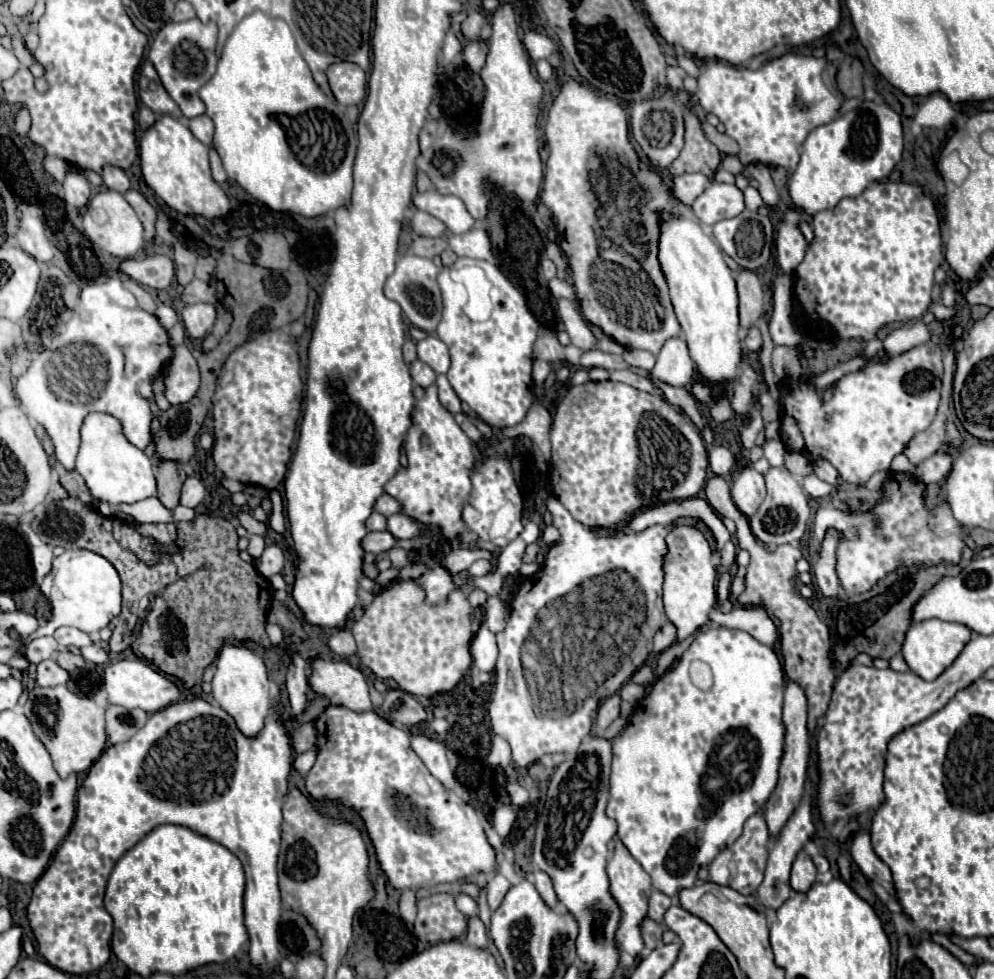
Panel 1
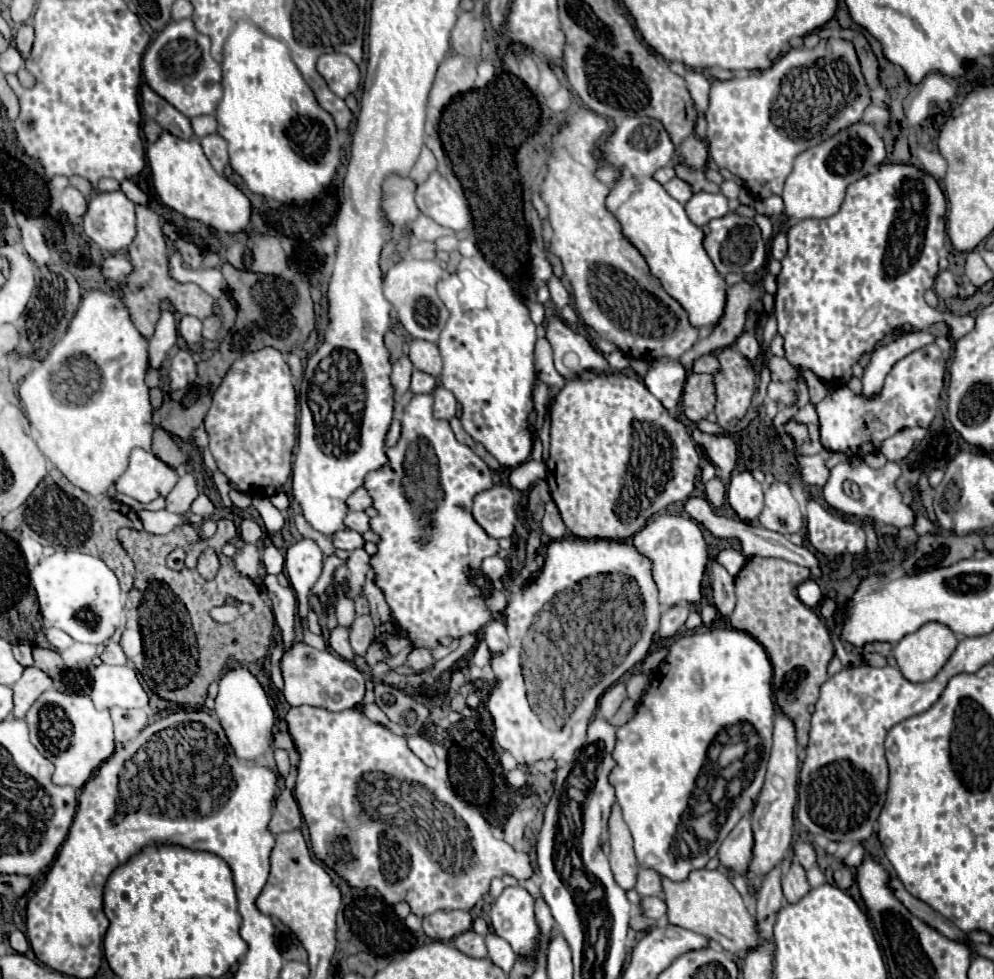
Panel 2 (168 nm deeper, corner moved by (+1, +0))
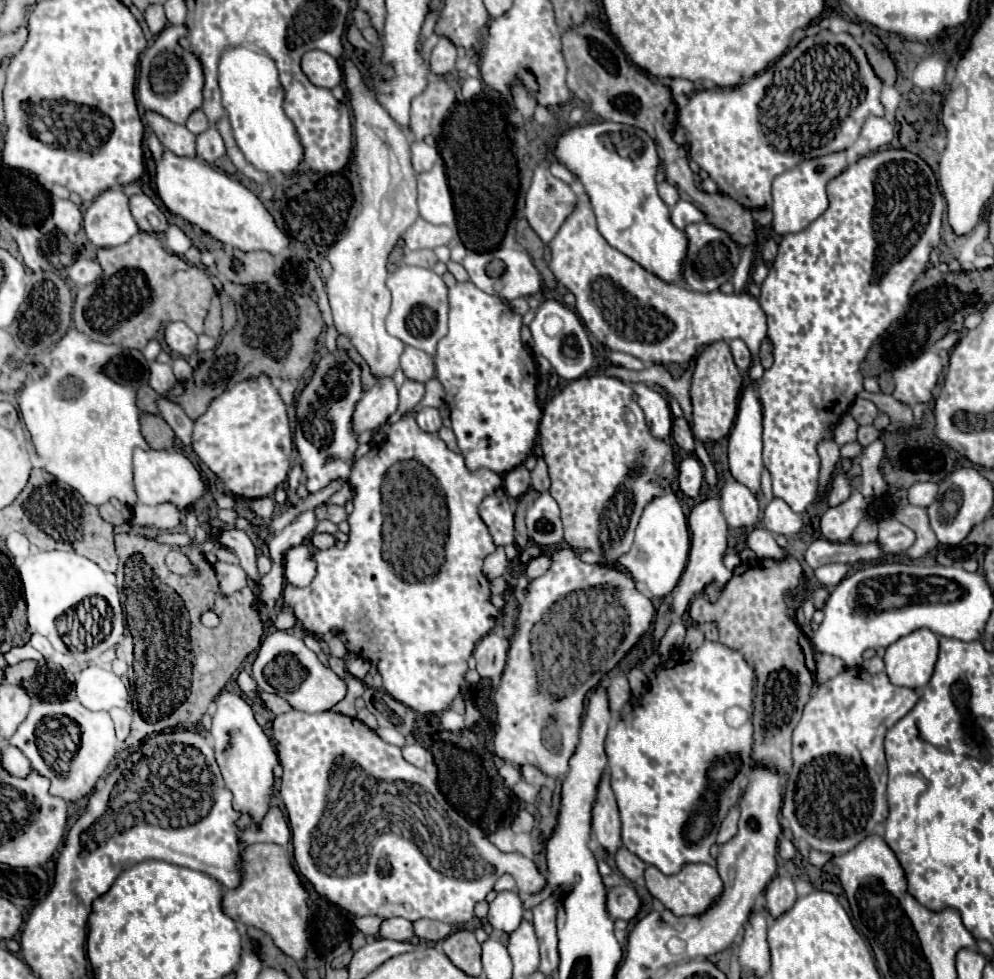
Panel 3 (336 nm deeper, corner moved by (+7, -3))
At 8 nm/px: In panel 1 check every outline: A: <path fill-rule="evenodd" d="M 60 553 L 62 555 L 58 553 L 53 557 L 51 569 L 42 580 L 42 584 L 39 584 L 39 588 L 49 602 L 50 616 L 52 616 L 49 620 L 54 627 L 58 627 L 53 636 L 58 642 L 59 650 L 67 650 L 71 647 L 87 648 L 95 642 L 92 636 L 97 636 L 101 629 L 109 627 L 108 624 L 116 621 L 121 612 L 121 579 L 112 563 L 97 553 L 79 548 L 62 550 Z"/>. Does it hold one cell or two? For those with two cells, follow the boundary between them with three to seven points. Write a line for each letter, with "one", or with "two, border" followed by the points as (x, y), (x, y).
A: two, border (58, 627), (63, 625), (73, 626), (91, 636)

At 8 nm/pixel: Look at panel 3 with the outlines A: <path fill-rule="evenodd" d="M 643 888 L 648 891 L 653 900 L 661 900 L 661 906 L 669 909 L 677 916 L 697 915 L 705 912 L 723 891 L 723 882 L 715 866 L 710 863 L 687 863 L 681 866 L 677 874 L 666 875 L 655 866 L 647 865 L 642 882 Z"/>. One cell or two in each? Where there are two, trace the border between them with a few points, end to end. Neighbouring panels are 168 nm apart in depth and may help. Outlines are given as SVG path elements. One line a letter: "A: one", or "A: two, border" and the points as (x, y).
A: one

